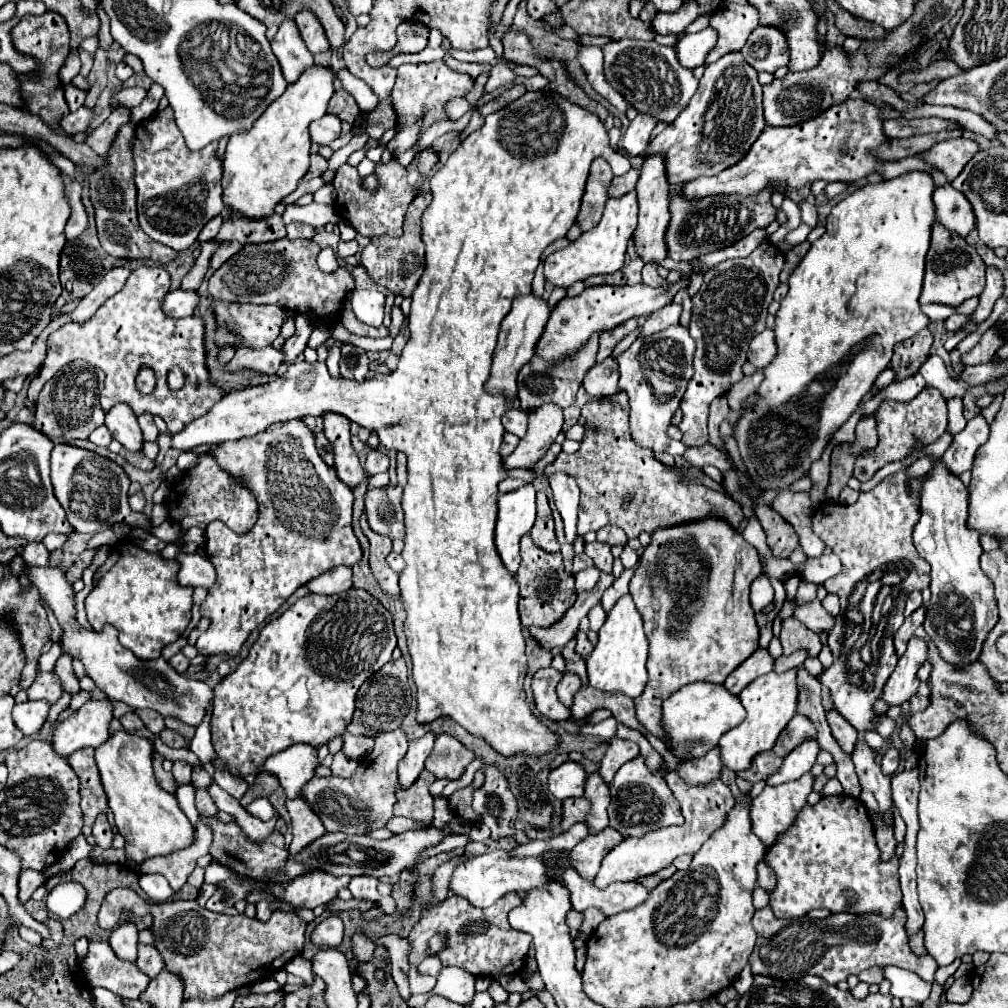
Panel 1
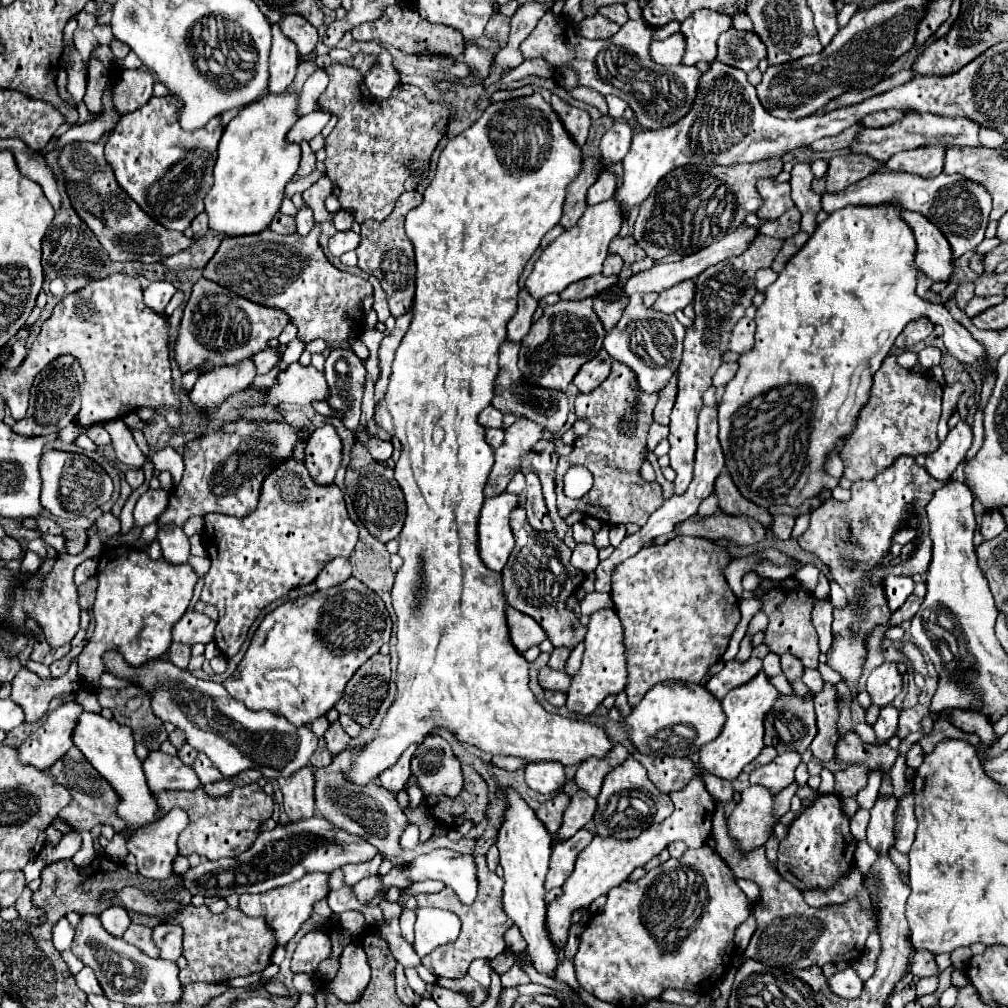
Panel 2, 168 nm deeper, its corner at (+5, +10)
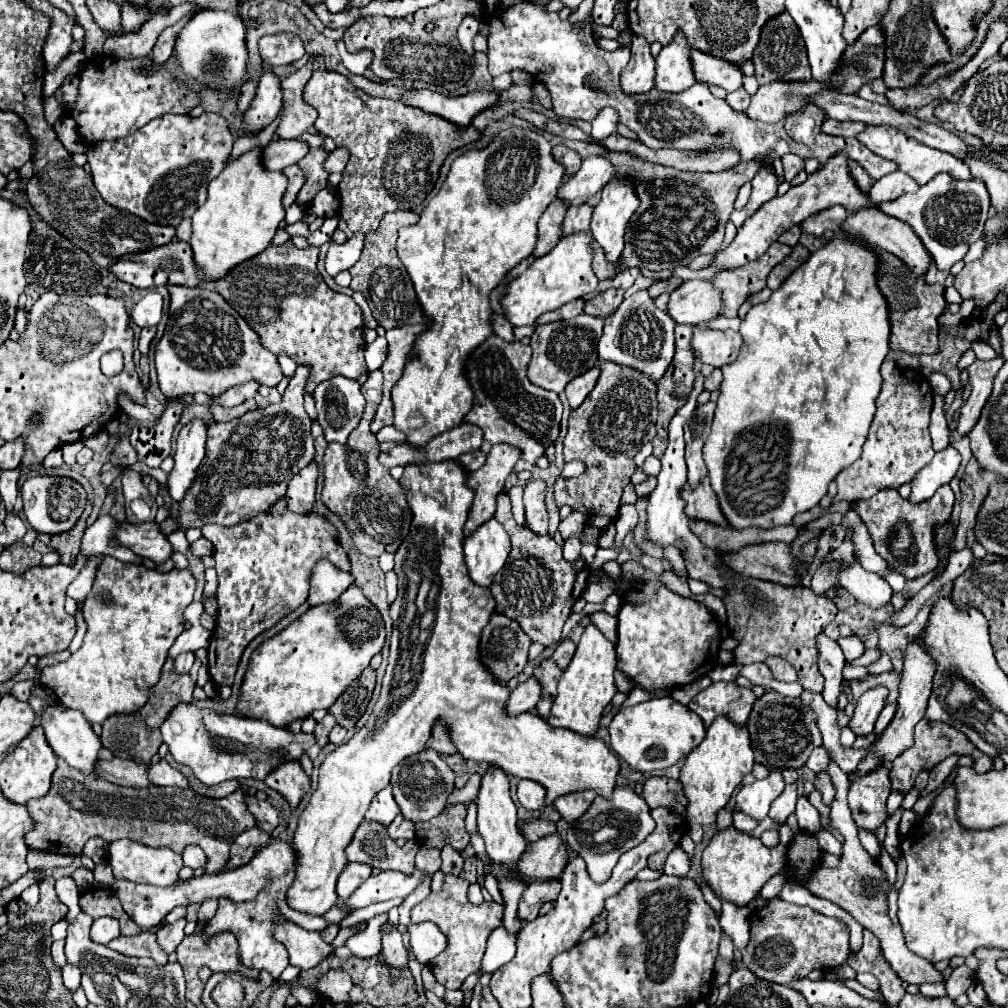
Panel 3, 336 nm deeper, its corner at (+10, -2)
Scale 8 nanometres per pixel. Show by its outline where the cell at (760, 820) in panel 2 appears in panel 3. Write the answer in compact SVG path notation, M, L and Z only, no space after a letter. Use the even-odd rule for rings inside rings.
M728 827L712 837L702 853L702 877L720 901L732 901L738 907L748 905L764 883L786 865L784 847L764 847L760 839L750 837L734 827Z

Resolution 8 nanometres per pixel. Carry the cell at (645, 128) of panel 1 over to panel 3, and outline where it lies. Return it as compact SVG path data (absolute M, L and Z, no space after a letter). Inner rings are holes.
M592 155L582 161L582 167L576 175L572 175L564 185L560 185L556 199L564 199L564 203L582 205L590 197L594 197L612 177L612 163L602 155Z

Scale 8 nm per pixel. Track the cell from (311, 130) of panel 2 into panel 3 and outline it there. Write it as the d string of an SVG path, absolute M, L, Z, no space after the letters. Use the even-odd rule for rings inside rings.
M292 139L292 141L272 141L262 149L262 167L266 171L282 171L288 165L298 163L308 151L308 145L300 139Z

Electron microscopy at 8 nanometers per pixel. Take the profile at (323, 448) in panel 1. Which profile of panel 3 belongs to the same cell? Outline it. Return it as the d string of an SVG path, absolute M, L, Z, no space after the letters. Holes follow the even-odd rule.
M248 399L248 401L236 405L236 407L232 407L232 409L212 405L212 407L210 407L210 413L212 413L214 421L232 421L232 419L236 419L236 417L240 417L240 415L244 415L244 413L248 413L248 411L252 411L252 409L256 409L256 407L258 407L256 401L254 401L254 399Z

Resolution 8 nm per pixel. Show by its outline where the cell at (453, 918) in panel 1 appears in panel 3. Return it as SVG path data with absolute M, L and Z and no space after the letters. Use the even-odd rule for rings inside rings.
M446 875L444 885L438 893L430 893L424 901L420 901L416 907L412 907L412 923L422 923L422 921L432 921L438 925L438 929L446 935L448 945L446 949L430 961L432 973L436 975L438 983L442 983L446 989L458 989L464 979L480 969L480 961L486 951L486 939L502 923L502 909L504 905L498 903L482 903L482 905L472 905L466 899L468 891L468 881L456 875Z

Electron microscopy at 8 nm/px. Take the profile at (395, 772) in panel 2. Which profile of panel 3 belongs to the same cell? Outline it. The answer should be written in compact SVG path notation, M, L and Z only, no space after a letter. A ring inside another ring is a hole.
M386 787L384 791L380 791L376 795L376 799L372 799L370 809L366 811L364 819L376 821L380 825L390 825L398 813L400 813L400 809L396 807L396 801L392 799L392 791L388 791L388 787Z

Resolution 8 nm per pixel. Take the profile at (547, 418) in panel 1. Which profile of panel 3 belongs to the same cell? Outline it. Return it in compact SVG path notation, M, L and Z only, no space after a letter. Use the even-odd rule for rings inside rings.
M506 443L494 445L486 457L486 463L480 471L468 475L468 487L474 491L474 503L464 525L464 537L472 535L482 523L494 517L496 497L504 491L504 481L512 473L520 451Z

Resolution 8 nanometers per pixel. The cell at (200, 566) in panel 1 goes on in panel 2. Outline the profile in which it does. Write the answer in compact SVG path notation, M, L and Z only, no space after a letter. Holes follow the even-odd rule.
M163 527L157 533L157 541L163 549L163 559L171 565L187 563L191 557L189 551L189 537L183 533L181 527Z

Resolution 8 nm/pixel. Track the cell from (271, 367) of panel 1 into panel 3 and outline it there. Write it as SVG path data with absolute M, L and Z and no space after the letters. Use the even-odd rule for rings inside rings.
M194 419L188 423L176 439L176 453L174 453L174 469L168 473L168 493L174 501L182 501L192 487L196 477L198 465L204 457L204 443L206 443L206 423Z

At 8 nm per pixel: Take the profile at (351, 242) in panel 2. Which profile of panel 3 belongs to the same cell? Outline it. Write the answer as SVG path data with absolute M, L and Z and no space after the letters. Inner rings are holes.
M356 231L342 245L330 243L330 249L328 249L328 255L326 255L326 271L328 271L328 275L336 277L340 271L350 269L360 259L362 247L364 247L364 233L362 231Z

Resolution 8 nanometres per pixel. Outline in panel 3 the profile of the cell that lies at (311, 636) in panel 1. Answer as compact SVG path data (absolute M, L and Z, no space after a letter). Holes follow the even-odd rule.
M348 587L334 603L310 607L282 633L264 641L254 651L240 689L238 713L244 717L264 719L276 727L288 727L292 721L308 717L314 709L328 709L340 697L340 693L360 677L370 659L382 651L384 637L384 621L380 611L370 603L370 599L364 597L360 587Z

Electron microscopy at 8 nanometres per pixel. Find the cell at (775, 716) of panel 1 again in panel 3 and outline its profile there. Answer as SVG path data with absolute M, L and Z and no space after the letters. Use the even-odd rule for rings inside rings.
M716 717L716 721L706 729L706 737L684 761L680 769L680 783L684 797L688 799L688 823L712 825L716 823L716 813L726 807L734 789L742 783L744 775L752 771L754 753L750 747L750 737L746 727L732 725L730 719Z

